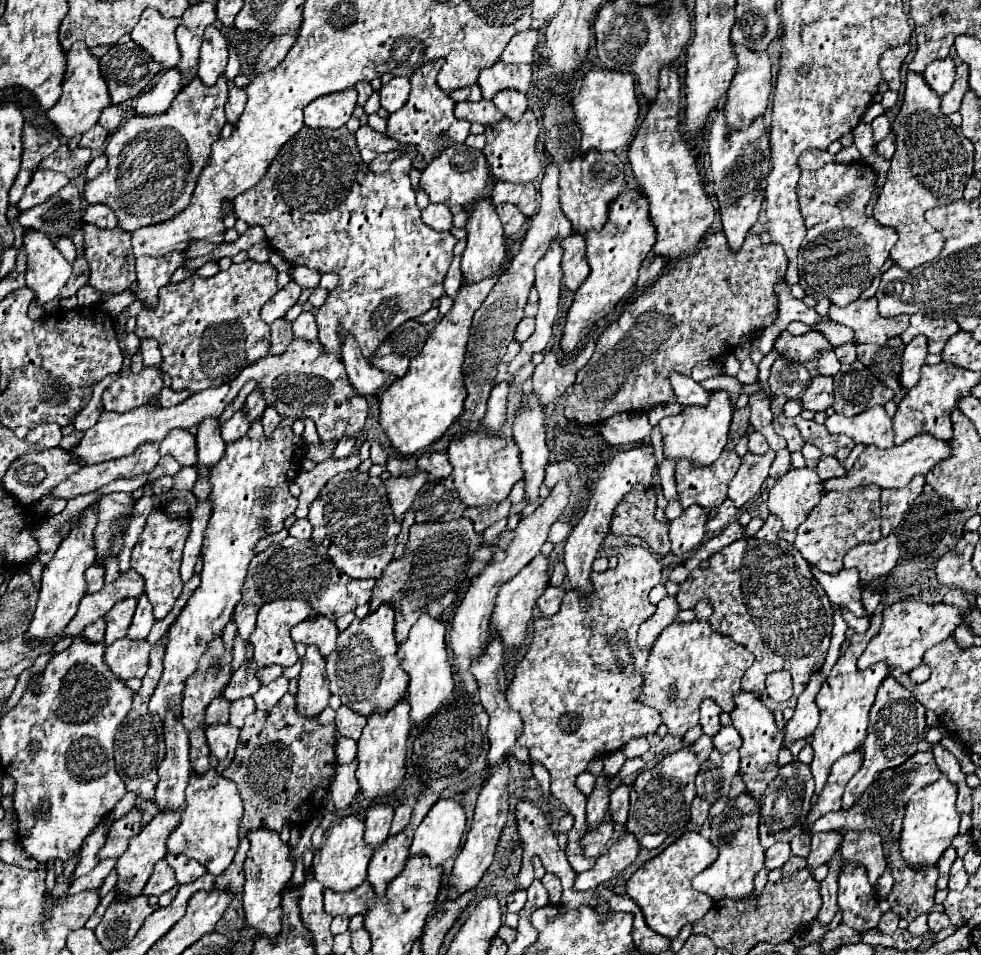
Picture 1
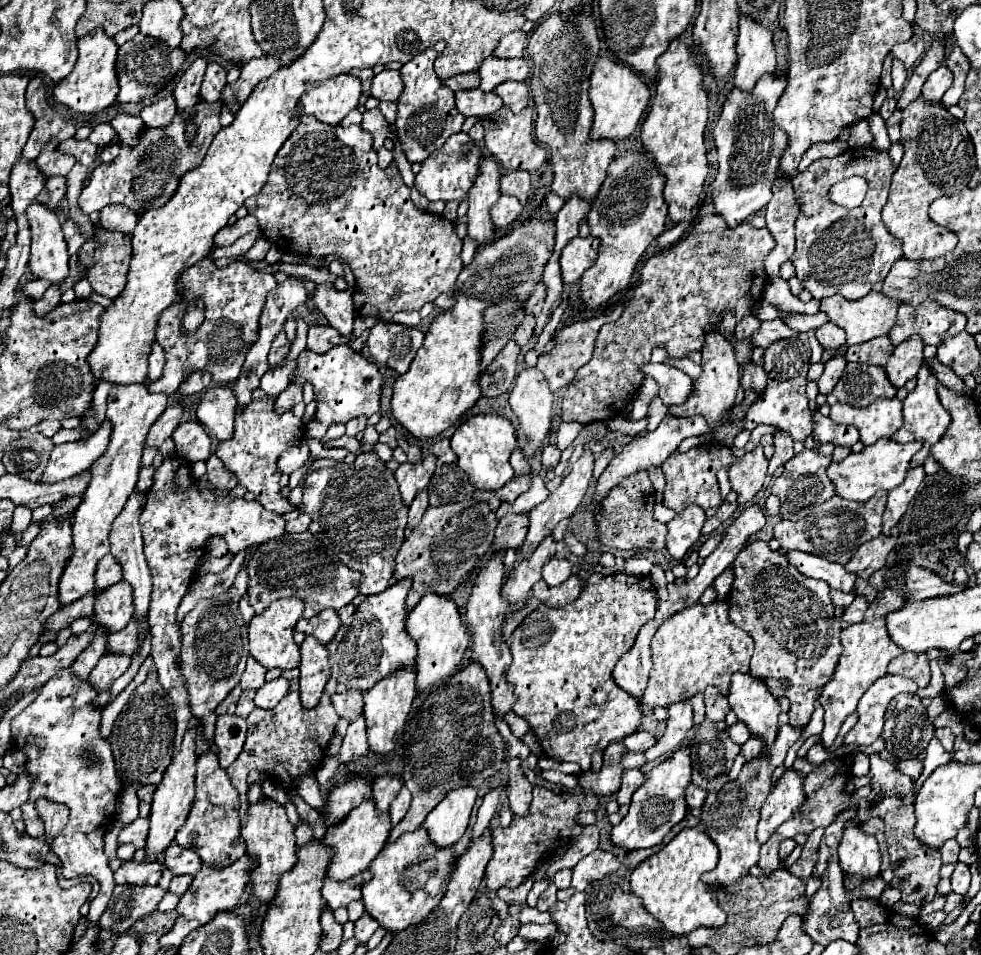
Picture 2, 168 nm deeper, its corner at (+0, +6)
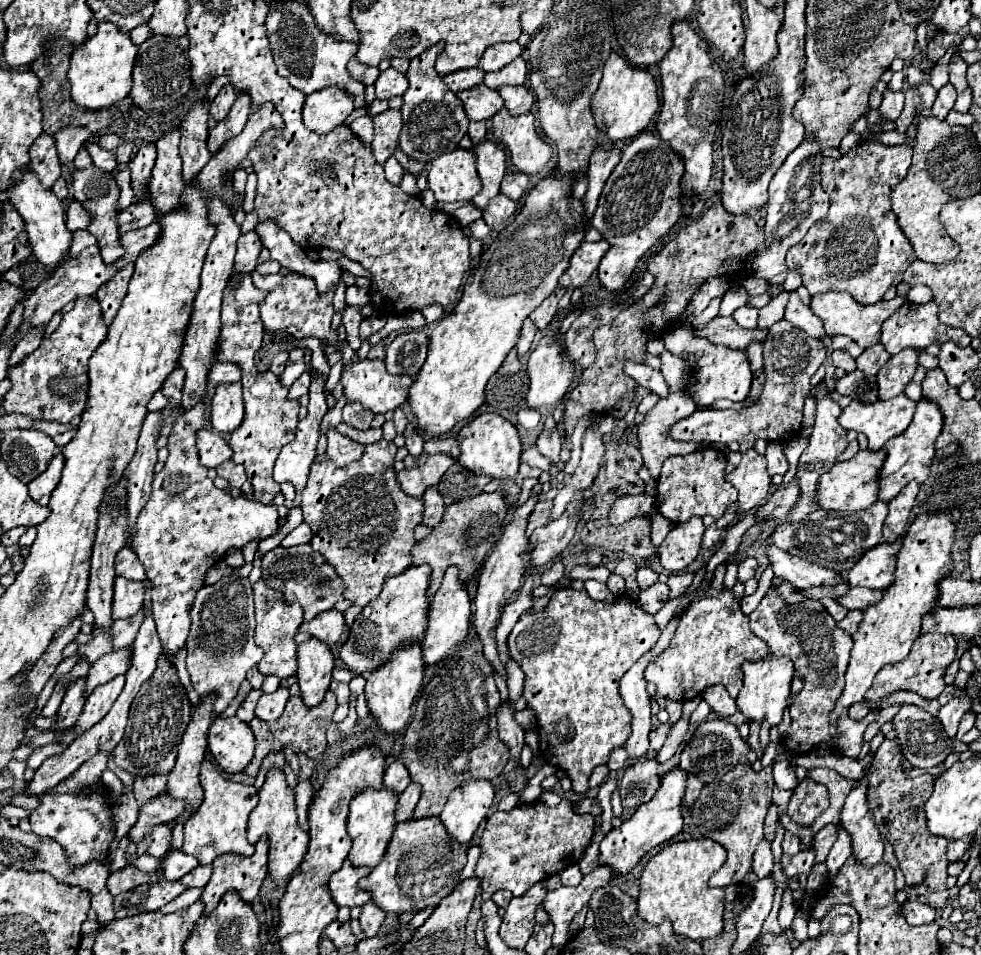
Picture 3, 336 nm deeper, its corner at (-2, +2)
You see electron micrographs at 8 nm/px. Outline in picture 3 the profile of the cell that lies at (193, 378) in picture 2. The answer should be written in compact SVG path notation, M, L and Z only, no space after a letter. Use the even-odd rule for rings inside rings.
M215 363L209 371L209 387L219 383L241 381L241 367L237 363Z

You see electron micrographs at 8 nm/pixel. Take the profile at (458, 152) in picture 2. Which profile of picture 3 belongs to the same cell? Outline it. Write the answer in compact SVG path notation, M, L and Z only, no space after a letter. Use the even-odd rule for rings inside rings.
M455 149L437 157L427 173L429 189L437 201L471 201L481 191L481 181L475 169L471 151Z

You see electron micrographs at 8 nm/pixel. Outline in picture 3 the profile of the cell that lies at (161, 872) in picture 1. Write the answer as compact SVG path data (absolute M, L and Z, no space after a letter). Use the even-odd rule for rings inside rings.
M127 865L125 869L121 871L115 871L109 875L107 879L107 889L111 895L119 895L123 891L129 891L141 883L155 883L159 877L157 873L149 875L149 873L143 873L139 869L133 869L133 865Z

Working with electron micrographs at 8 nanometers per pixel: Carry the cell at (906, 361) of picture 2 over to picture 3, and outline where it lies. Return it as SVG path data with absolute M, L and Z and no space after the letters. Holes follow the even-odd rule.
M905 349L893 355L877 373L879 399L891 399L903 393L917 369L917 349Z

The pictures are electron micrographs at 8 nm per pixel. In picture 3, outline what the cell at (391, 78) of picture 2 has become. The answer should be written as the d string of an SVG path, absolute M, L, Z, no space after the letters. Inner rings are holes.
M389 67L387 71L381 71L381 75L377 77L375 89L377 89L377 99L391 99L403 95L407 91L407 77L397 69Z

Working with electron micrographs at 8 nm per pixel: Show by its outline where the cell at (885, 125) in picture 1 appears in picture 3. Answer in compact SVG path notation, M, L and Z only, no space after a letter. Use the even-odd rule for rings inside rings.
M885 89L883 101L881 101L881 107L879 107L881 117L887 119L887 121L895 121L901 115L901 111L903 111L903 93Z

